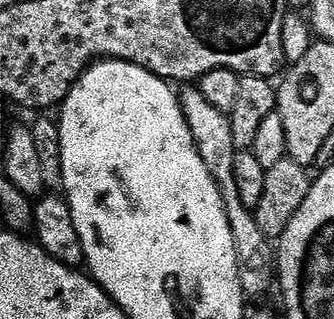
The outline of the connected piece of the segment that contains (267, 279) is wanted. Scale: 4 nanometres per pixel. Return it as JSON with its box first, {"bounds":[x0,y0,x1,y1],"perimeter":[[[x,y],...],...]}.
{"bounds":[180,88,275,299],"perimeter":[[[185,88],[180,91],[181,111],[189,125],[191,136],[197,145],[199,156],[203,156],[203,164],[211,172],[219,192],[223,196],[223,204],[227,212],[227,220],[231,228],[231,236],[235,236],[235,252],[239,268],[239,284],[243,288],[246,299],[261,298],[275,282],[275,246],[263,232],[259,232],[254,211],[248,210],[239,200],[239,190],[235,188],[235,156],[239,153],[235,140],[231,136],[231,124],[228,114],[219,112],[203,97],[199,88]]]}

